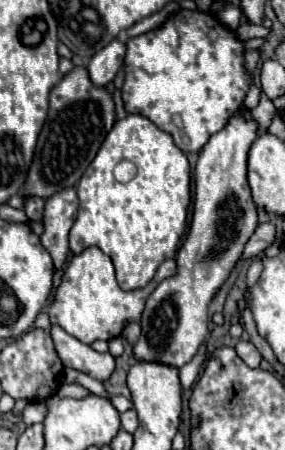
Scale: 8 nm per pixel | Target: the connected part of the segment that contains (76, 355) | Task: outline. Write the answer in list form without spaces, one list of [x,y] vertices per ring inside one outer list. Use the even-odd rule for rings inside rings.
[[[61,326],[51,328],[57,356],[65,366],[81,370],[95,380],[107,380],[115,370],[115,358],[109,352],[95,352],[91,346],[69,336]]]

